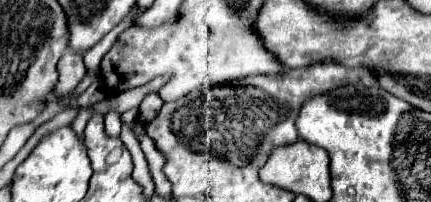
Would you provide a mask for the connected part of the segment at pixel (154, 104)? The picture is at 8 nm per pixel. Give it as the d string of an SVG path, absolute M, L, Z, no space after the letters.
M150 92L144 100L142 100L142 104L140 104L140 108L138 108L138 120L140 122L150 122L154 116L156 116L156 112L158 112L158 108L162 108L162 98L158 96L158 92Z

